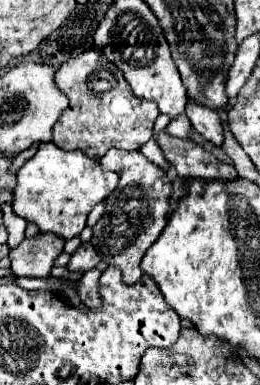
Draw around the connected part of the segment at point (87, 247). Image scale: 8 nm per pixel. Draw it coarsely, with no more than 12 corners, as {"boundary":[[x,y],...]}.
{"boundary":[[83,242],[67,264],[69,272],[93,270],[101,256]]}

